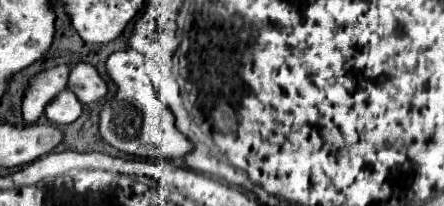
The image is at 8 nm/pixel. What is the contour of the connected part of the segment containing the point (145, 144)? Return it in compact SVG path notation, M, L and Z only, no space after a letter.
M134 50L114 52L106 60L106 72L116 86L114 102L104 102L100 110L100 136L116 150L138 158L182 158L192 150L192 144L174 126L174 114L156 98L150 78L144 74L144 56Z

